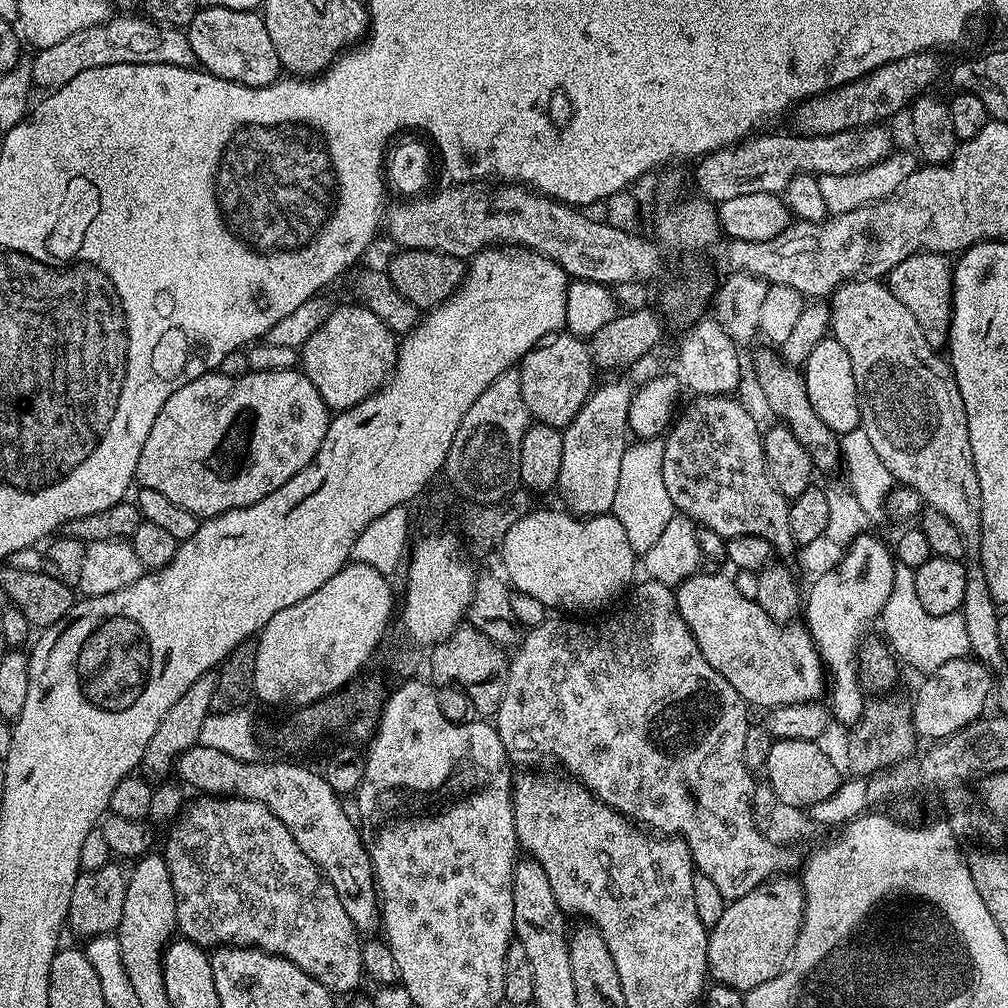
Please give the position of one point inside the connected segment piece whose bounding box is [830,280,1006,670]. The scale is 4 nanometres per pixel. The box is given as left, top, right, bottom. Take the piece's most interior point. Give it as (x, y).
(910, 408)

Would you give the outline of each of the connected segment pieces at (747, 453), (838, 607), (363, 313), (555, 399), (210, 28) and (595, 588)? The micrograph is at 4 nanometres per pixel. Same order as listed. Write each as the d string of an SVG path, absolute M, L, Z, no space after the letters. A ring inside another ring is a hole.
M696 396L684 413L675 417L674 423L663 437L665 453L662 459L663 481L675 511L695 521L697 525L714 530L725 538L734 536L757 536L772 543L777 553L794 548L790 530L789 497L782 495L774 486L766 470L762 428L739 404L727 396Z
M867 535L857 536L847 546L835 571L811 581L812 589L806 592L806 607L802 612L808 619L806 630L812 635L830 677L831 719L845 726L858 722L866 703L866 693L860 685L858 653L865 639L864 631L879 621L880 612L886 606L896 565L893 553L884 549L883 542L876 536Z
M359 302L333 307L326 322L304 344L298 352L298 364L304 375L314 382L318 394L322 394L322 402L333 413L344 412L347 408L358 406L367 396L372 396L384 387L396 366L397 337L387 328L369 308Z
M561 330L539 343L520 359L518 365L522 398L533 421L565 429L575 418L594 389L592 354L581 337Z
M201 7L188 23L186 35L196 55L196 64L211 76L251 88L270 86L281 79L278 50L274 50L274 42L270 42L270 34L266 34L264 18L259 11Z
M539 508L518 518L518 522L506 530L506 538L498 549L498 555L504 559L503 575L515 591L538 598L548 610L565 608L568 614L584 614L580 612L592 612L610 603L624 587L627 589L633 583L636 568L638 572L638 555L631 549L622 523L613 515L577 518L568 510L555 512L552 508Z

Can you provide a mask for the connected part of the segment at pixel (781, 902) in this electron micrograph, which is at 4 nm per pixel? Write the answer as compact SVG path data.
M780 874L758 885L750 894L725 903L722 918L708 933L708 976L715 983L725 984L746 993L754 986L762 986L762 982L770 982L783 970L792 956L794 946L798 942L800 927L804 921L804 886L799 879L789 874Z

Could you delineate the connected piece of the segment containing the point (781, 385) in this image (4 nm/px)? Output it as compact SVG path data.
M764 349L766 350L757 356L754 368L769 408L777 415L776 418L780 419L784 426L798 438L798 442L806 446L806 450L811 454L813 465L819 471L838 468L841 461L839 437L814 412L805 388L803 373L797 367L785 363L775 351Z

